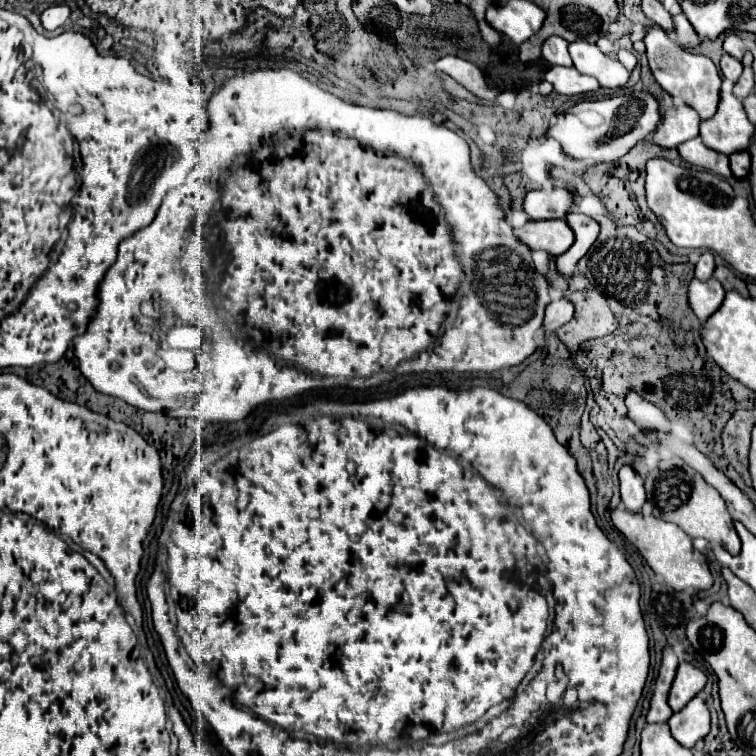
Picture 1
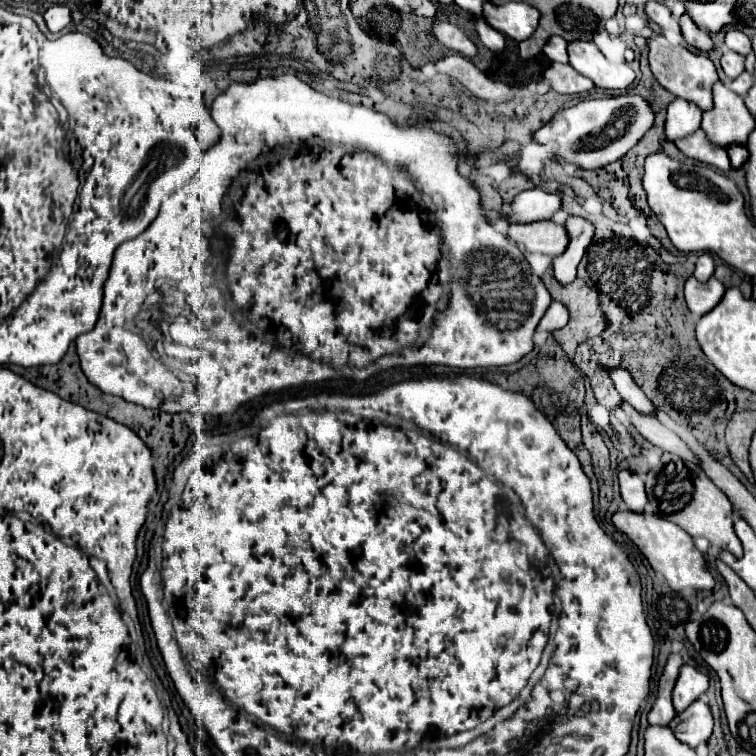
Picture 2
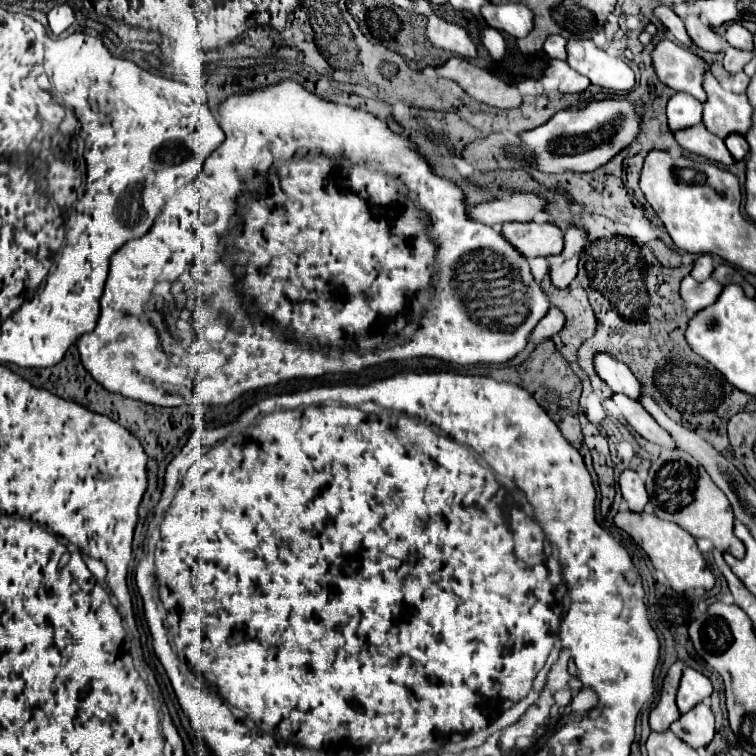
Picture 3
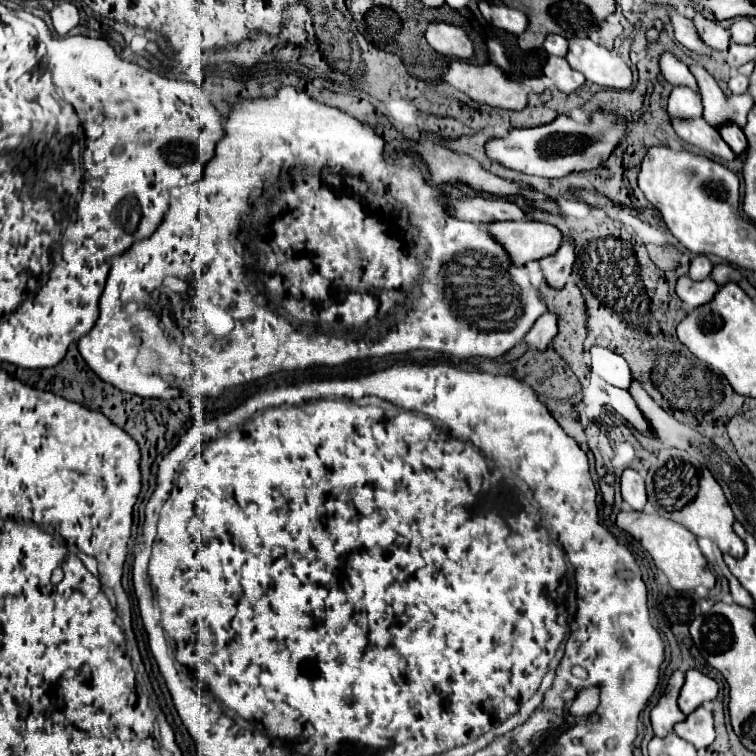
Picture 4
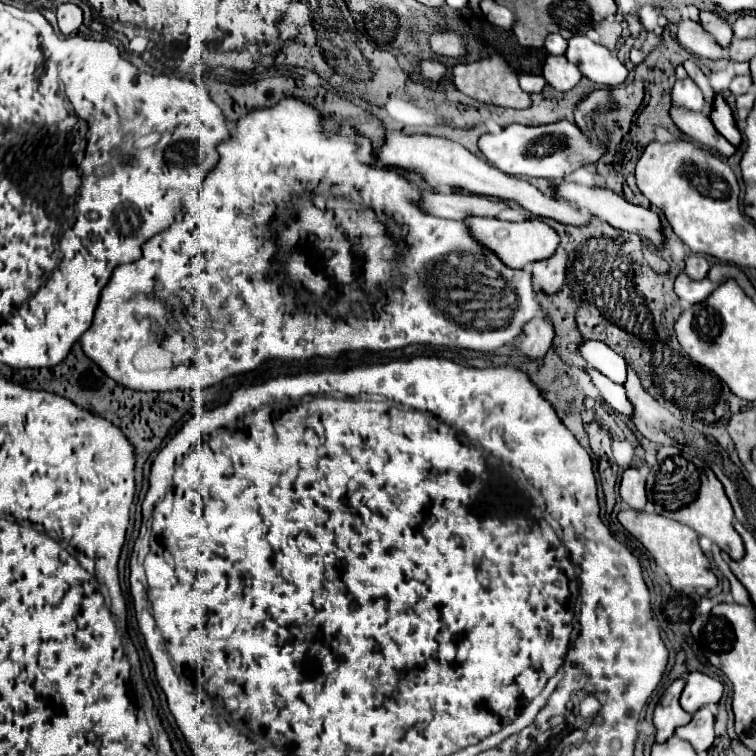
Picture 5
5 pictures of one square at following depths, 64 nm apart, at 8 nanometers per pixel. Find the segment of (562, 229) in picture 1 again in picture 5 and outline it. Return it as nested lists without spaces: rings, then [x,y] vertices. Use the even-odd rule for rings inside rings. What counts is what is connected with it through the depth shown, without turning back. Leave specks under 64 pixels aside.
[[[472,216],[472,218],[466,218],[464,222],[468,224],[472,238],[480,240],[480,244],[484,244],[486,248],[492,248],[492,252],[496,252],[496,256],[500,256],[500,260],[504,260],[504,264],[508,264],[508,268],[524,268],[530,262],[544,260],[556,252],[558,242],[560,242],[556,232],[540,220],[504,222],[498,218],[476,218],[476,216]]]

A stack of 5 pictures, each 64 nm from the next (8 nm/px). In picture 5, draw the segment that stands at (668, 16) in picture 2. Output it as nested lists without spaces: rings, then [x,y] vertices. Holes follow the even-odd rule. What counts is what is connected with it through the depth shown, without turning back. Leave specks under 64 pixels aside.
[[[682,20],[676,38],[684,48],[688,48],[692,54],[700,58],[708,58],[708,60],[724,58],[726,50],[720,44],[716,44],[716,40],[712,40],[712,36],[708,36],[708,32],[704,32],[704,28],[698,22]]]

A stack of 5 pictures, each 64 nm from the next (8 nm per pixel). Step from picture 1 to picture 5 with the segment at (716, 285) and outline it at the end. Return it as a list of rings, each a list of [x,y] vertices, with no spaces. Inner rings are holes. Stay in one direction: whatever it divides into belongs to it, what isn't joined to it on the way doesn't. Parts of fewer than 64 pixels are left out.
[[[684,272],[676,276],[676,282],[674,282],[674,292],[676,292],[676,296],[678,296],[682,302],[686,302],[686,304],[698,304],[698,302],[702,302],[704,298],[710,296],[710,292],[712,292],[714,288],[716,288],[716,286],[714,286],[710,280],[694,282],[694,280],[690,280]]]

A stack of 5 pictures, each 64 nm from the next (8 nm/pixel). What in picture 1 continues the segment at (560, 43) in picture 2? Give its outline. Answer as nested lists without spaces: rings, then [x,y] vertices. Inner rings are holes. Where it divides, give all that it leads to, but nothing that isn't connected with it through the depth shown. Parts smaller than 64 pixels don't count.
[[[552,36],[544,42],[542,46],[542,58],[548,60],[550,67],[558,66],[572,66],[570,54],[568,52],[568,42],[560,36]]]

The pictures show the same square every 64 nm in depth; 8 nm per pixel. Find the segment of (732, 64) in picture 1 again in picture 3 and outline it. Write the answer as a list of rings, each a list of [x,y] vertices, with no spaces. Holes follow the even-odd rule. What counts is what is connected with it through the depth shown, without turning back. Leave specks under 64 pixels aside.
[[[728,46],[726,48],[726,54],[724,54],[724,68],[730,74],[742,72],[742,68],[746,66],[746,62],[752,60],[752,56],[754,56],[754,52],[744,52],[744,50],[738,50],[738,48]]]

